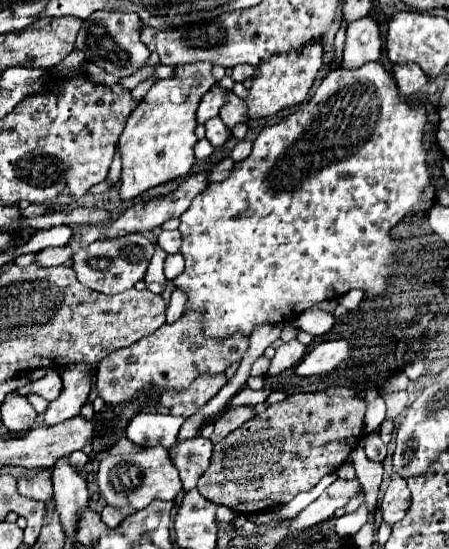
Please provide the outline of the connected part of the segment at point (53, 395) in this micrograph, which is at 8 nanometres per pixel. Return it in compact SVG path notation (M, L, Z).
M49 369L43 379L31 381L31 383L18 388L16 391L19 395L26 396L28 393L35 393L41 395L41 397L45 397L47 401L53 401L53 399L57 399L61 395L61 389L63 389L63 385L61 385L59 373L53 371L53 369Z

